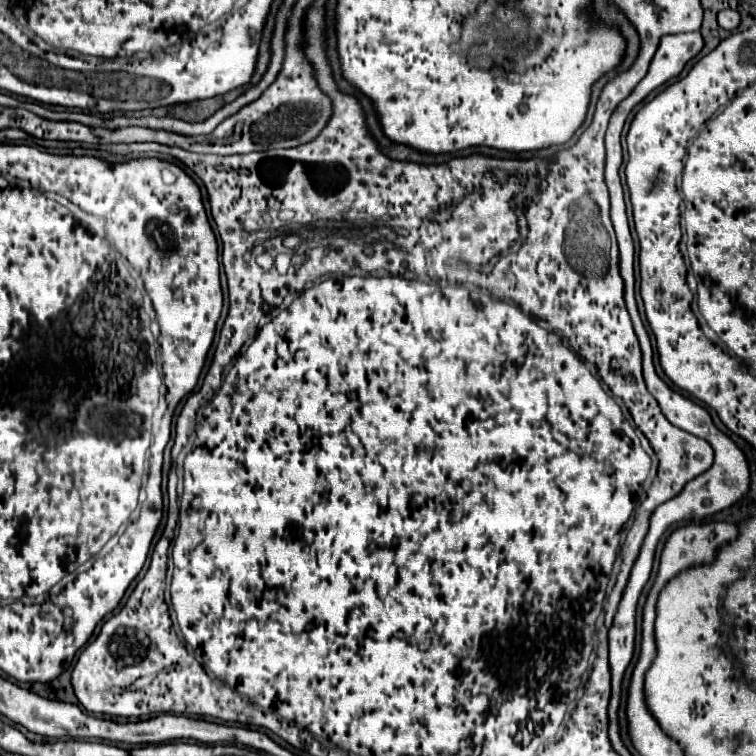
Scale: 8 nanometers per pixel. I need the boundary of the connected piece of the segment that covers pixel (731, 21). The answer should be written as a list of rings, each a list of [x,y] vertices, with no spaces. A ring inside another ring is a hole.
[[[721,10],[719,12],[719,26],[721,28],[737,28],[741,22],[741,14],[737,10]]]

